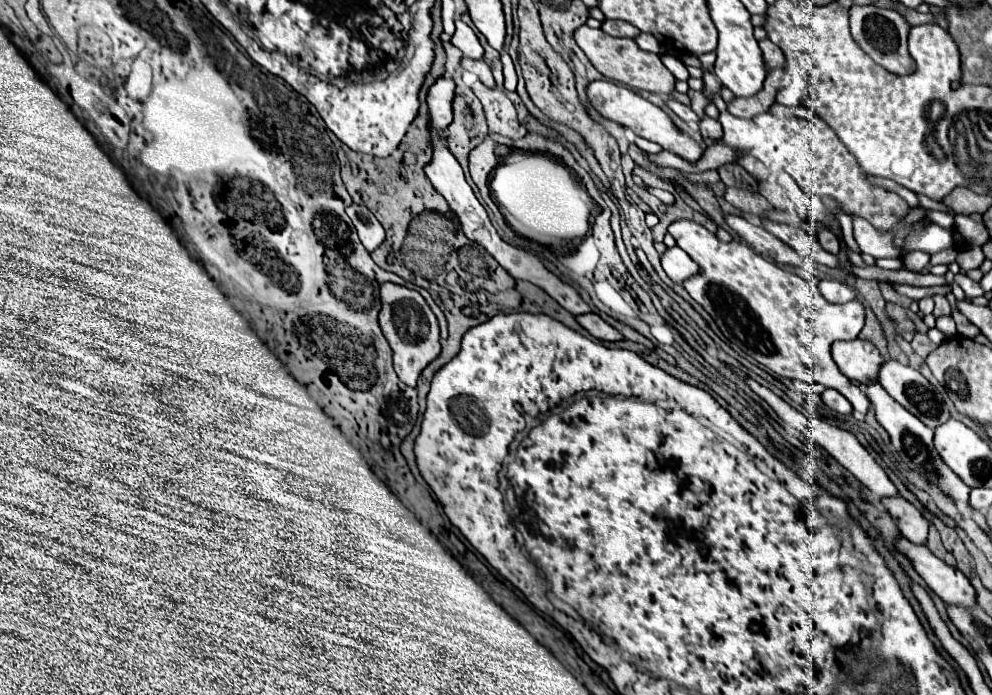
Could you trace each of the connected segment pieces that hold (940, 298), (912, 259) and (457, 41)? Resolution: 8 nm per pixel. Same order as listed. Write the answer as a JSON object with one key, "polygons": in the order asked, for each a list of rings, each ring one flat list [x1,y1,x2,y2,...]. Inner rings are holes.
{"polygons":[[[934,295,932,296,934,299,935,307,933,310,933,315,935,317,941,316,941,315,948,315,952,316,951,306,944,295]],[[912,251,908,253,908,257,904,257,904,267,908,267,910,271,922,271,928,267,928,263,930,263,930,255,922,251]],[[462,19,456,21,456,33,452,37,452,45,458,47,470,59,482,59,482,55,484,55,484,49,480,45,474,29,468,27]]]}

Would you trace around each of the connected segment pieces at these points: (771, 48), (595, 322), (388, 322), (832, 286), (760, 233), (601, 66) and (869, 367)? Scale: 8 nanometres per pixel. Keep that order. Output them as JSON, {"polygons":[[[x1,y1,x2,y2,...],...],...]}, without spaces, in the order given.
{"polygons":[[[762,39,762,41,758,41,758,47,760,47,762,53,764,53,764,61,766,61,768,69,774,69,774,67,778,67,778,65,782,65,782,63,786,61,784,55,782,55,782,51,780,51,772,41]],[[588,313,582,317,576,317,576,321,596,339,600,341,622,341,622,333,616,331,614,327,610,327,606,321,602,321,596,313]],[[386,283,380,289,380,297,382,297,380,329,394,351,394,357,392,357,394,359,394,371,404,385,416,387,420,373,426,369,426,365,430,365,440,355,440,349,442,349,440,347,440,329,438,329,436,317,416,289]],[[828,279,820,281,818,289,820,289,822,297,826,297,826,301,830,301,830,303,846,303,846,301,854,299,854,293,856,293,850,285,844,285,840,281,828,281]],[[726,215,726,223,750,245,754,247,758,253,772,257,776,263,784,263,784,265,794,265,794,267,802,267,804,259,786,243,782,243,778,237,774,237,772,233,768,233,764,227,756,227,752,223,748,223,742,217,736,215]],[[584,25,582,29,578,29,574,33,574,39,578,43,578,47,586,53,586,57,590,59,590,63,606,77,618,83,624,83,632,89,642,89,642,91,652,91,658,95,668,95,674,91,674,77,672,73,662,65,660,57,648,51,642,51,632,39,618,39,618,37,610,37,608,33,604,33,602,29,590,29,588,25]],[[862,339,836,341,832,345,832,359,842,375,864,385,878,381,878,371,884,365,880,351,870,341]]]}

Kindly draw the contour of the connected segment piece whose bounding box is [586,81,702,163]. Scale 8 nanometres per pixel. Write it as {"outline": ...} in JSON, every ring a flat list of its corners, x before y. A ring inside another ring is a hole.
{"outline":[[594,81,594,83,588,85,586,93,588,93,590,103,594,105,594,109,602,117,606,117,606,119,610,119,614,123,620,123,620,125,632,129,638,137,644,137,648,141,658,143,662,149,666,149,666,151,682,157,688,163,696,163,702,157,702,147,694,139,690,139,688,135,680,133,680,129,672,123,672,119,660,107,654,107,650,101,646,101,644,97,640,97,638,93,634,93,634,91,626,89,626,87,620,87,620,85,612,83,612,81]]}

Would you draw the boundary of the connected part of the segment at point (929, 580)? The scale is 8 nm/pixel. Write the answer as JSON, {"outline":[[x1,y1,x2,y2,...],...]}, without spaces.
{"outline":[[898,537,894,545,896,545,896,551,900,551,910,559,916,573,942,601,966,605,966,607,976,605,976,591,964,573,934,557,928,547,914,545,906,537]]}

